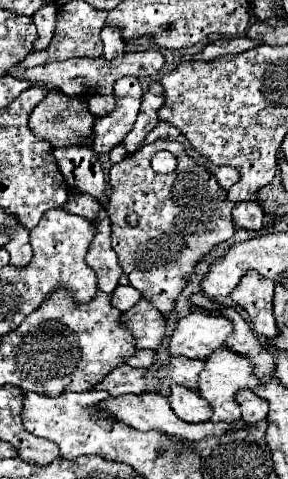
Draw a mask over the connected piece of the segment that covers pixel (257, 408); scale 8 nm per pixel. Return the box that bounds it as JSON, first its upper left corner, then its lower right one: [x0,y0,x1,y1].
[235,389,269,425]

